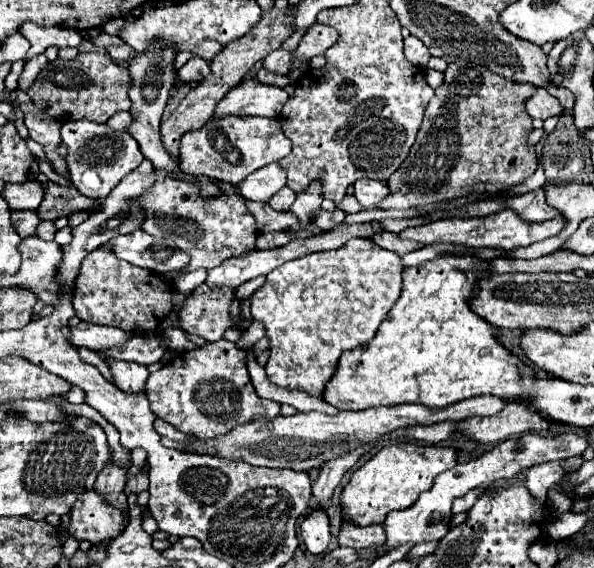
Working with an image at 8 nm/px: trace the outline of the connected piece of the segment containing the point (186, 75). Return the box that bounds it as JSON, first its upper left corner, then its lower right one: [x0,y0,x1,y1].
[177,56,211,82]

